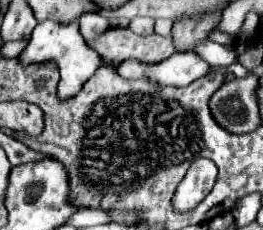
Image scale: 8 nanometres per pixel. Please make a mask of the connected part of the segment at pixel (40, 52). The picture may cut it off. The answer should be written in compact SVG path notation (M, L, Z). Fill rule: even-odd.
M45 20L35 26L31 34L31 42L19 56L19 62L23 66L31 62L49 62L53 60L59 66L60 82L58 84L58 96L61 98L71 98L81 90L81 84L93 76L97 66L101 64L101 58L97 52L93 52L85 40L79 34L79 22L73 20L69 24L57 24L55 20Z

